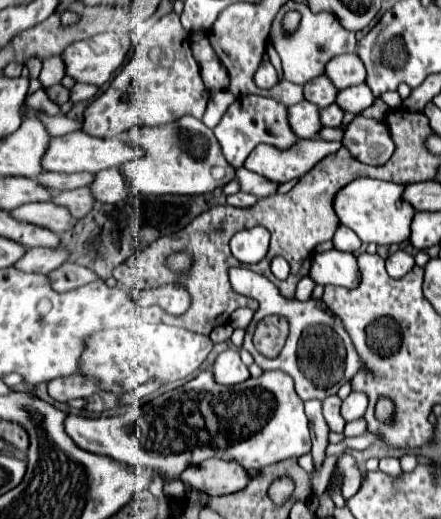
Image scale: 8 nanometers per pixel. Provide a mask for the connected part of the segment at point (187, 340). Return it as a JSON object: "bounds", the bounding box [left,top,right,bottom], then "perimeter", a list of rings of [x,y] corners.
{"bounds":[81,303,213,393],"perimeter":[[[155,303],[151,307],[151,323],[133,323],[131,327],[129,325],[129,330],[113,329],[89,337],[87,347],[81,355],[81,373],[97,377],[105,391],[127,393],[149,379],[169,383],[185,379],[193,371],[197,371],[213,349],[213,341],[205,335],[191,333],[189,329],[179,327],[181,315],[167,313]]]}

